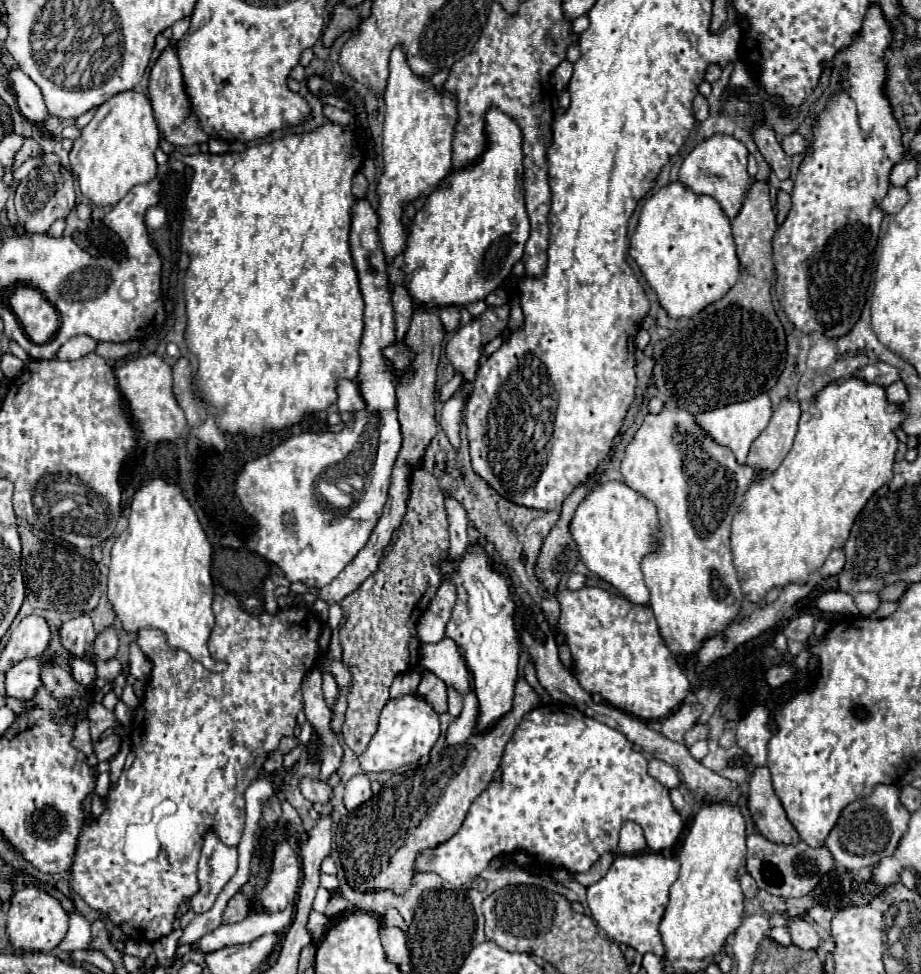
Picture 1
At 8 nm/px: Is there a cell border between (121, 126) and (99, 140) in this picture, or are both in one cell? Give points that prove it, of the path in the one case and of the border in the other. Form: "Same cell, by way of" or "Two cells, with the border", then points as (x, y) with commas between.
Same cell, by way of (97, 139)

